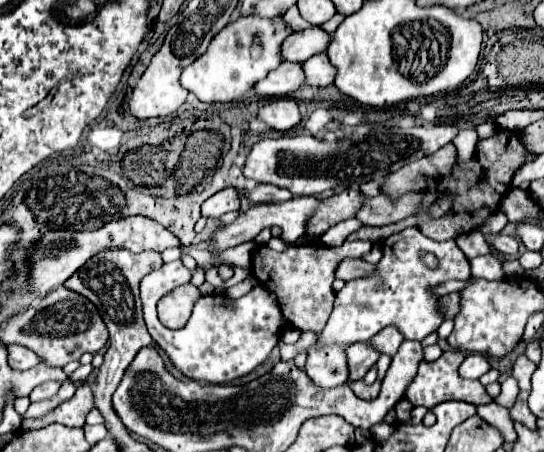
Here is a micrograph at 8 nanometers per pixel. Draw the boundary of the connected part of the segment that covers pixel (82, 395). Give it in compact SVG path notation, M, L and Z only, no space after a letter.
M81 386L77 388L75 396L67 402L63 402L61 406L57 406L51 414L43 416L43 418L35 418L35 420L29 420L25 418L23 420L23 430L37 430L37 428L45 428L53 422L59 422L59 424L67 424L67 426L83 426L85 424L85 416L87 412L93 408L93 394L91 394L91 388L89 386Z

